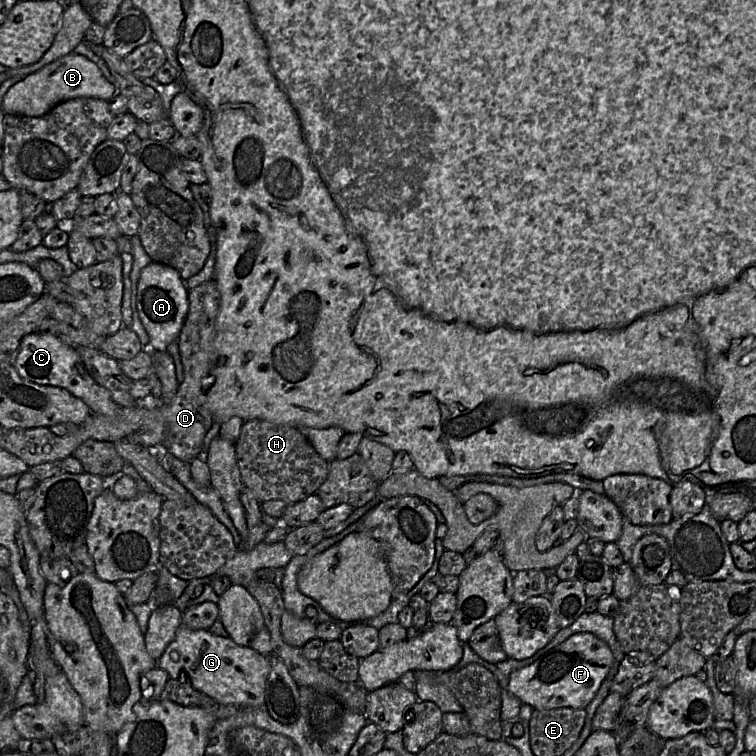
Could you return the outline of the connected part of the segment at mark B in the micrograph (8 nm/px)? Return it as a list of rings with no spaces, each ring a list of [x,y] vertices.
[[[74,52],[44,66],[12,86],[3,98],[5,114],[41,117],[56,105],[75,98],[98,98],[110,100],[117,88],[109,82],[98,66],[82,55]]]

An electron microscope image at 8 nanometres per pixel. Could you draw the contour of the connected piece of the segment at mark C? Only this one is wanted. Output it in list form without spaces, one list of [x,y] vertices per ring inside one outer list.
[[[30,333],[21,342],[15,361],[19,375],[33,383],[51,385],[68,390],[73,396],[80,398],[94,414],[113,415],[119,406],[108,389],[100,386],[88,373],[85,364],[68,341],[59,337],[41,333]]]

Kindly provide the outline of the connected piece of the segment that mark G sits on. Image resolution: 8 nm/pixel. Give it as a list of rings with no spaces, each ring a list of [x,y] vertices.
[[[182,624],[177,629],[174,640],[157,660],[157,667],[167,671],[171,679],[188,682],[193,688],[222,705],[258,707],[265,704],[265,687],[271,670],[268,656],[260,654],[250,646],[240,646],[230,637],[219,637],[208,630],[192,630]]]

